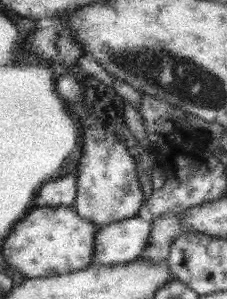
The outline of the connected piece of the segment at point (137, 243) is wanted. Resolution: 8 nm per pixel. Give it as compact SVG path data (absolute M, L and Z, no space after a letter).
M138 215L127 220L101 226L95 233L95 255L91 265L95 263L118 265L120 263L135 261L147 246L150 232L151 223L141 220Z

